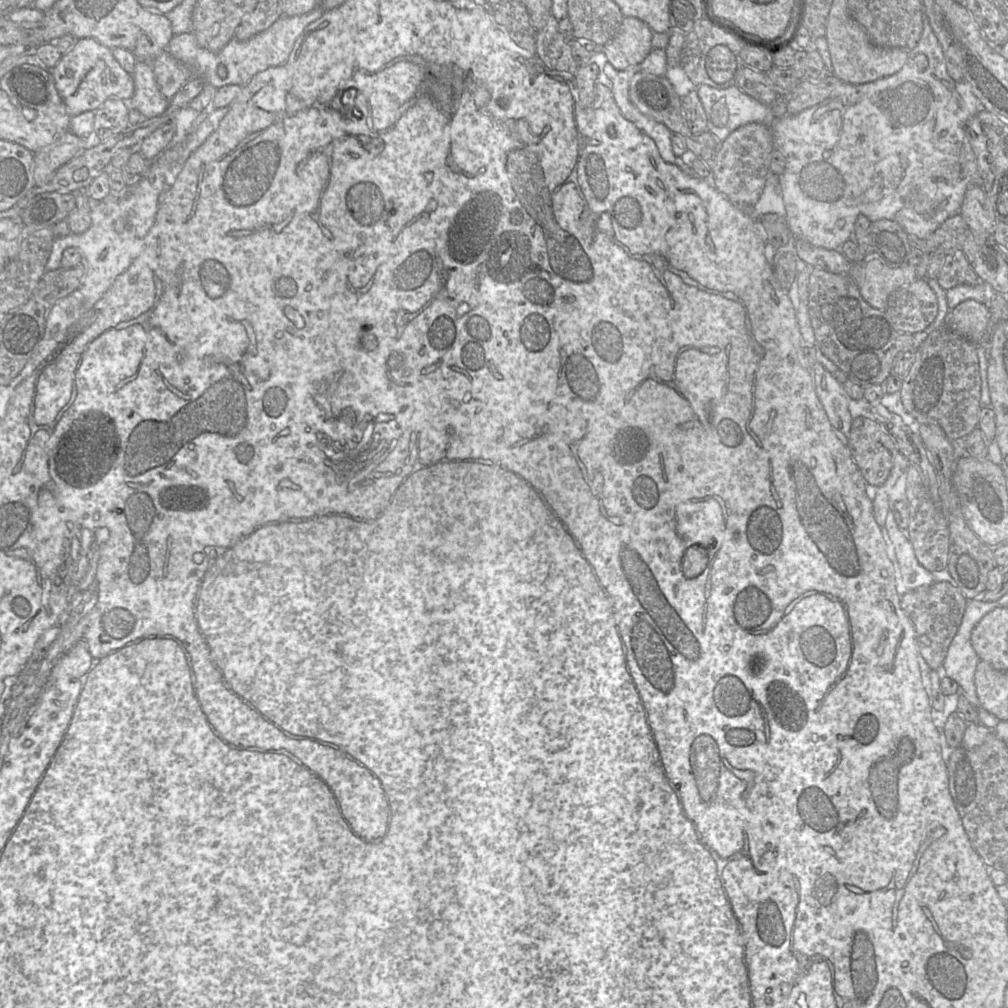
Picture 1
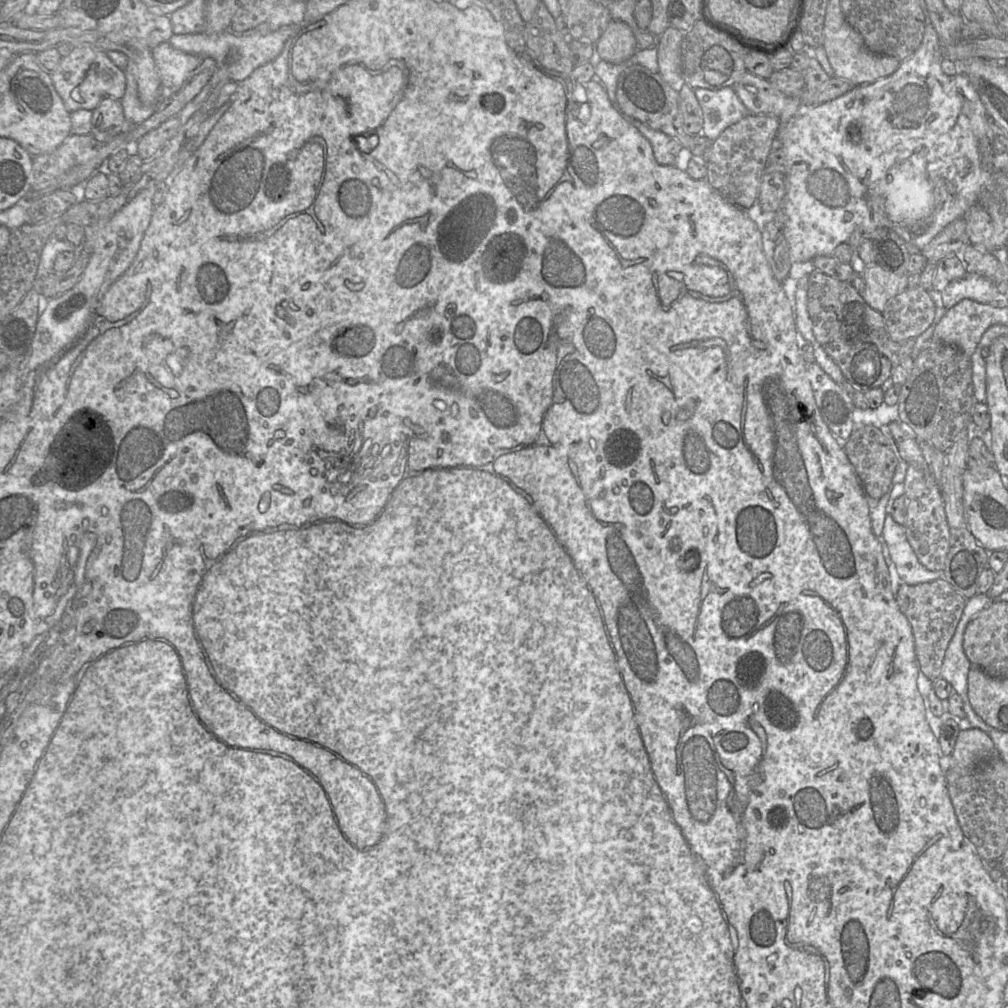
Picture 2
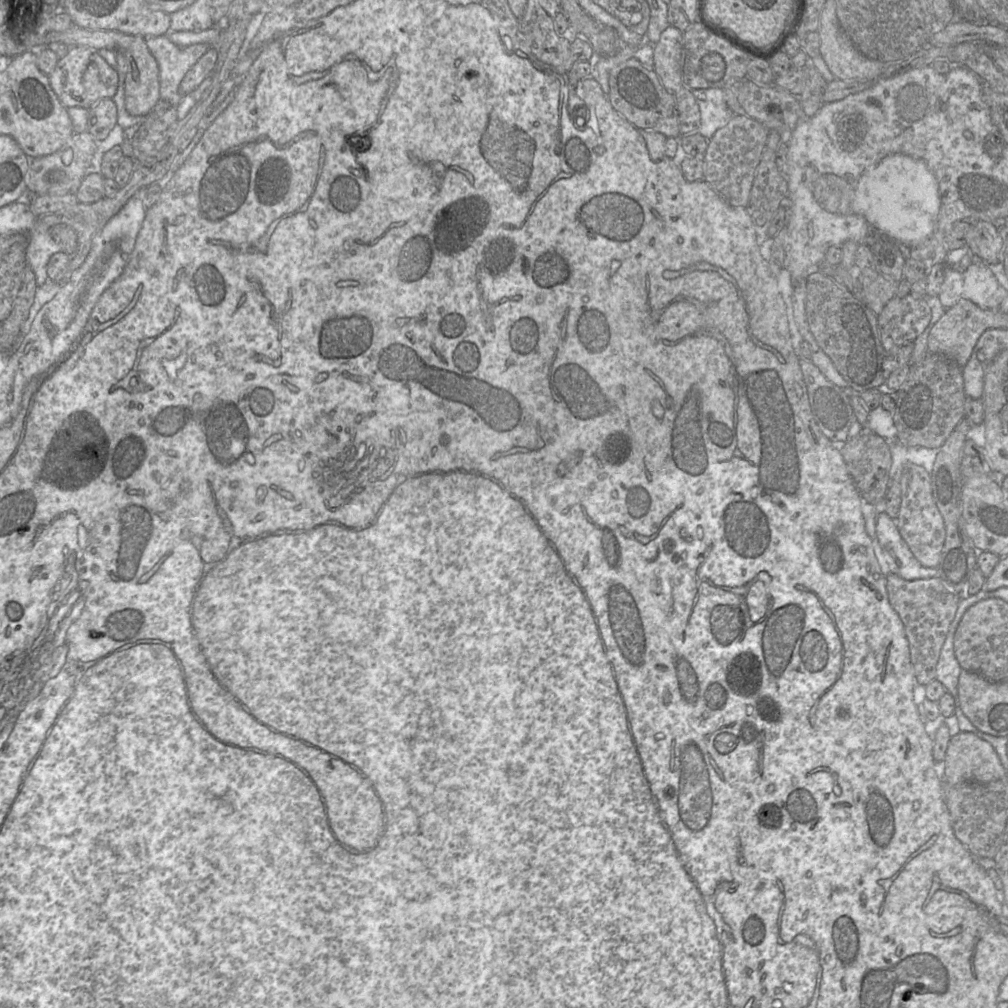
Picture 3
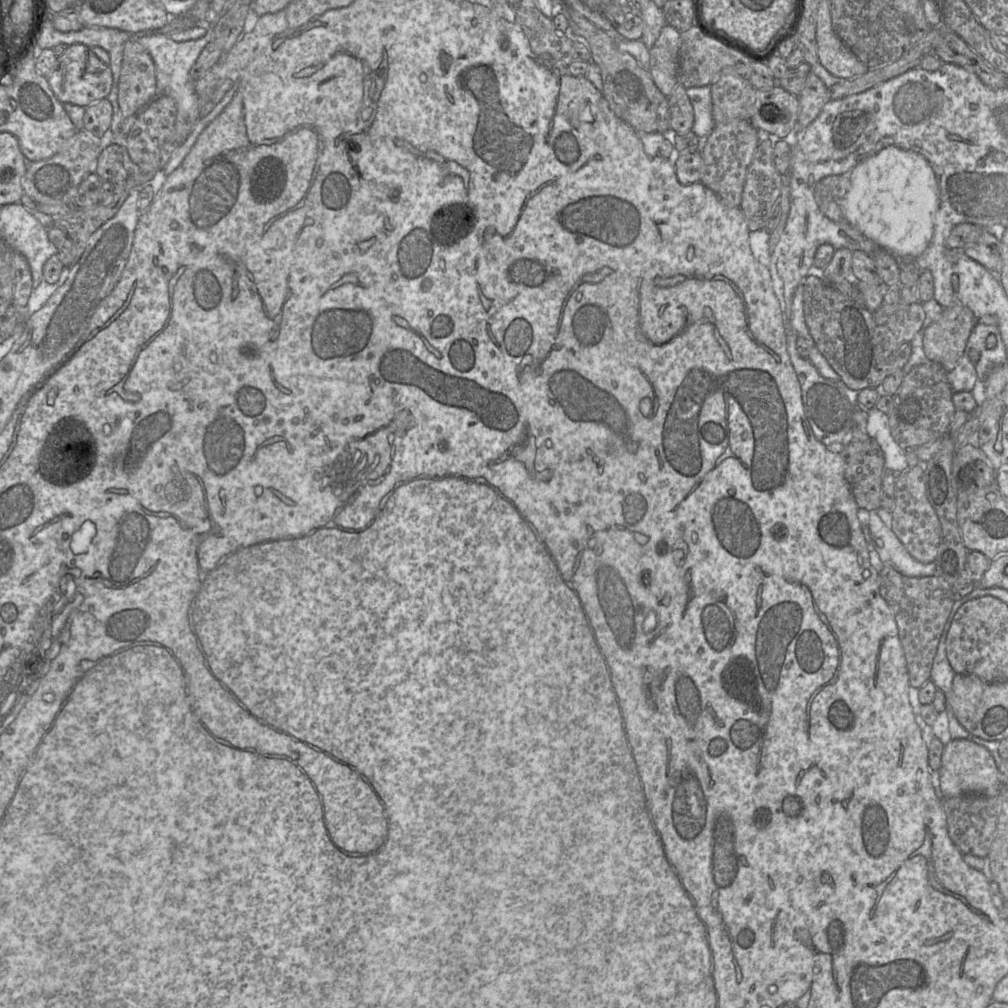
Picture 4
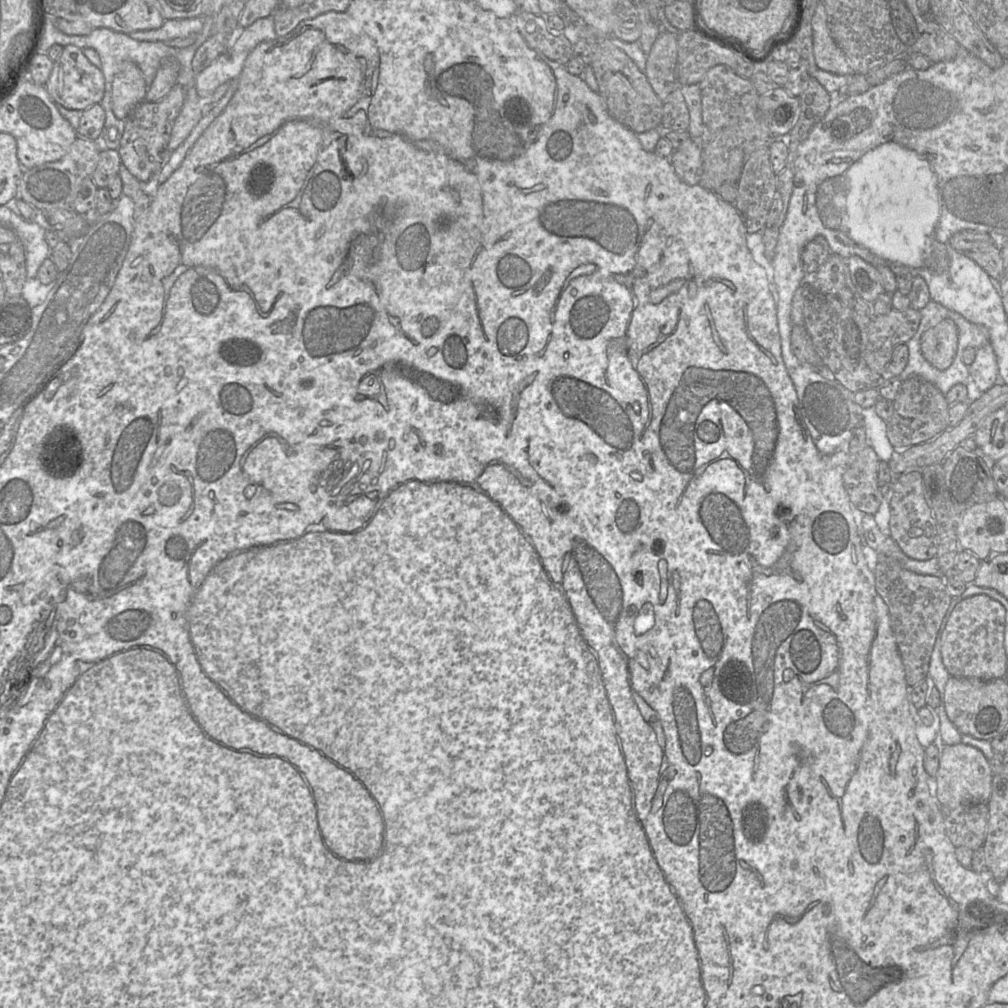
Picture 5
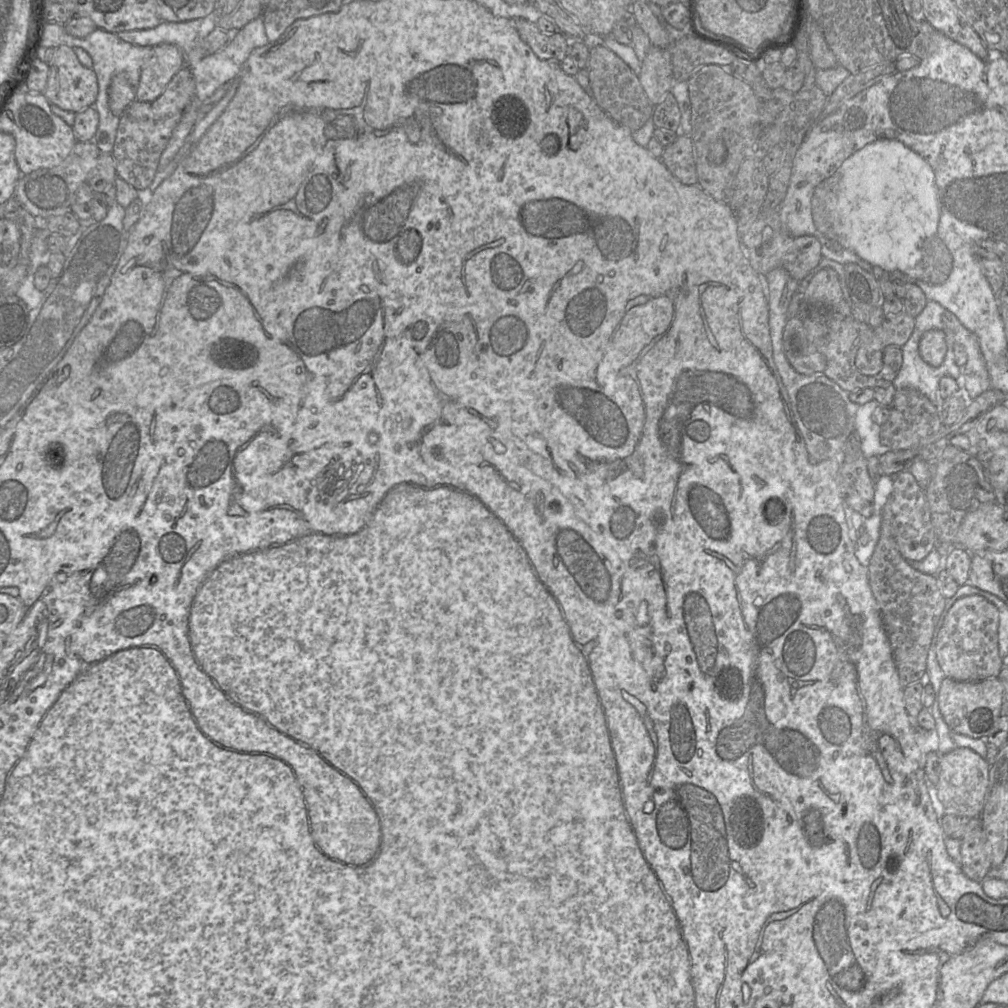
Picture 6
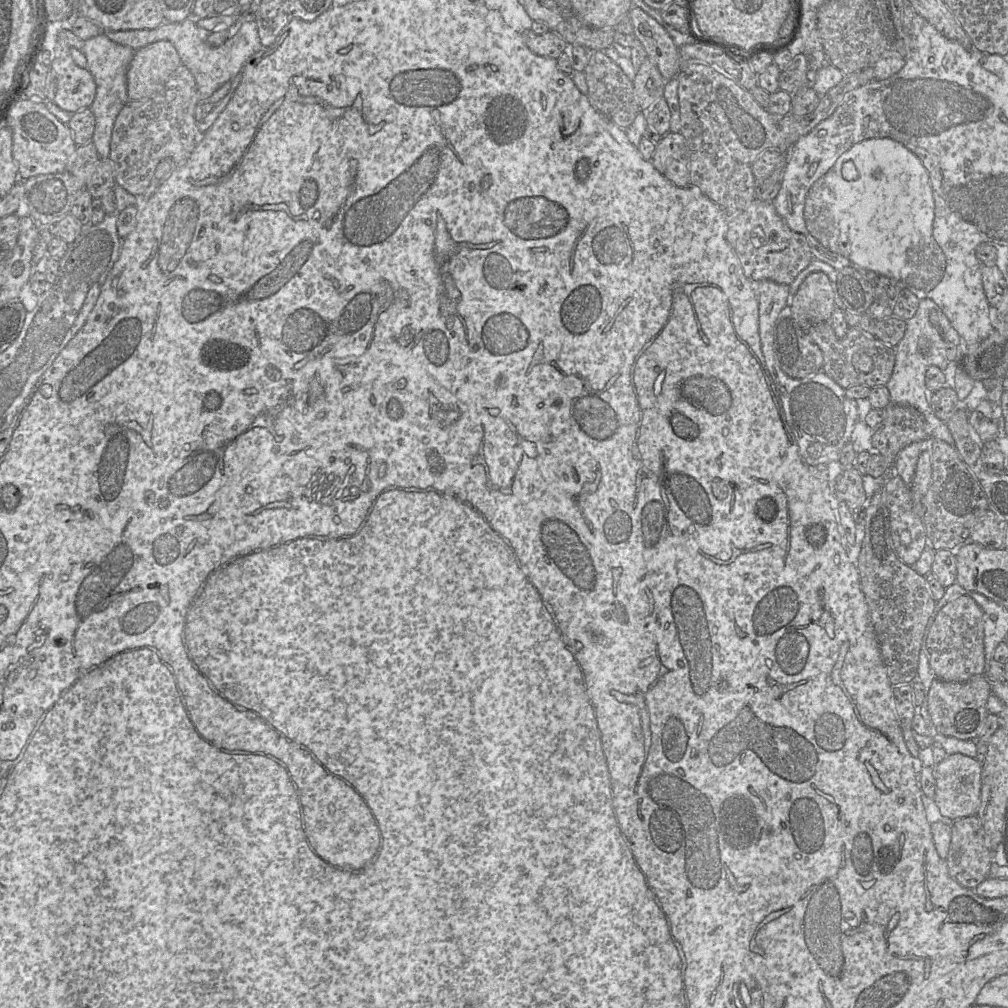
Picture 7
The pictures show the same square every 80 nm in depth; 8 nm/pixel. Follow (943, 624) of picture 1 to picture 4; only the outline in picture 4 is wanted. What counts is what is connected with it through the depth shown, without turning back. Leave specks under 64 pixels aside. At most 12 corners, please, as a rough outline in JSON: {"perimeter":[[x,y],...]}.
{"perimeter":[[884,564],[880,594],[892,609],[909,684],[930,680],[954,602],[937,575]]}

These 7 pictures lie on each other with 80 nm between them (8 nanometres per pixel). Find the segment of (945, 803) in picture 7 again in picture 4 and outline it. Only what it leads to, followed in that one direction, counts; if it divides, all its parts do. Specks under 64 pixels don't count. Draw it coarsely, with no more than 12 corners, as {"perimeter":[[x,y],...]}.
{"perimeter":[[951,739],[939,773],[941,798],[998,796],[994,758],[983,746]]}

